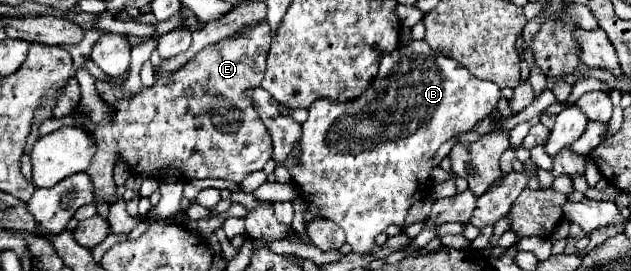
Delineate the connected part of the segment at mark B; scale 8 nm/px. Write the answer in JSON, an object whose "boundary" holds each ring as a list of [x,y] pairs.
{"boundary":[[[425,40],[411,42],[383,56],[375,84],[357,100],[347,104],[315,100],[315,104],[311,104],[309,118],[303,124],[301,164],[287,164],[287,170],[301,196],[309,204],[319,206],[325,218],[345,230],[347,244],[351,244],[353,252],[367,254],[375,248],[377,234],[389,224],[397,224],[403,230],[409,208],[417,200],[427,198],[431,188],[429,172],[433,170],[431,160],[437,148],[453,136],[473,130],[477,122],[497,108],[499,98],[501,90],[497,84],[471,76],[471,72],[451,58],[437,56]]]}

